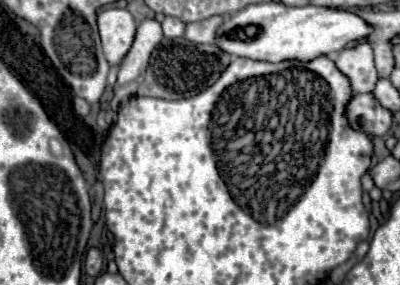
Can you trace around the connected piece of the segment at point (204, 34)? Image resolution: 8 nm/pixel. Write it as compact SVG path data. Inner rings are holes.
M210 17L210 19L204 19L204 21L188 23L184 37L192 43L212 43L220 23L222 23L222 17Z

